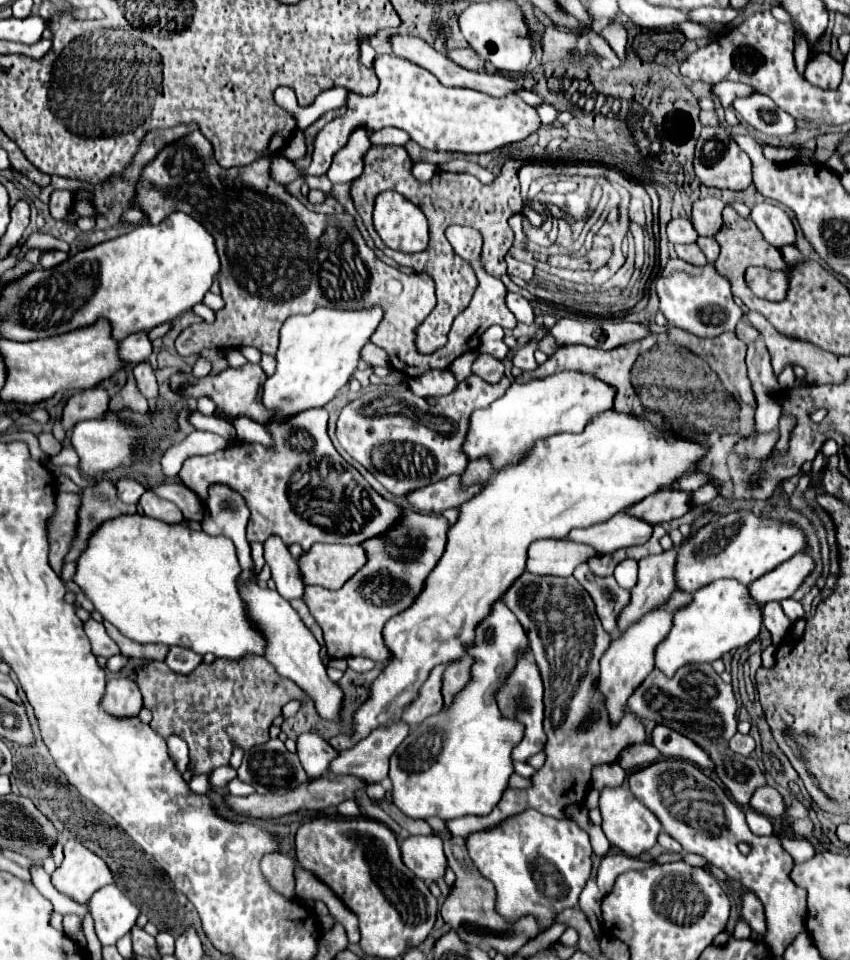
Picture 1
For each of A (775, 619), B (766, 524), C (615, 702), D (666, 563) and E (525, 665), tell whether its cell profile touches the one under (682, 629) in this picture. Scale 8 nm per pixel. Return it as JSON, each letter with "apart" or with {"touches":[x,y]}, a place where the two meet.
{"A":{"touches":[762,614]},"B":{"touches":[723,578]},"C":{"touches":[670,628]},"D":"apart","E":"apart"}

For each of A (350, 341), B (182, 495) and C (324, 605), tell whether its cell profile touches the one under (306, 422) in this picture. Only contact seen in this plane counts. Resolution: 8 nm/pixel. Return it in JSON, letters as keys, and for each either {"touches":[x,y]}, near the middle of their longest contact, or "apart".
{"A":{"touches":[296,412]},"B":{"touches":[192,492]},"C":{"touches":[383,535]}}

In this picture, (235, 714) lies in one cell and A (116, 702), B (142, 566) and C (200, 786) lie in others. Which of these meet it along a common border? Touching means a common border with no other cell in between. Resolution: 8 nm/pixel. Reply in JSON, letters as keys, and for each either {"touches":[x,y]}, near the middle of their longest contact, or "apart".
{"A":{"touches":[139,690]},"B":{"touches":[231,661]},"C":{"touches":[202,773]}}

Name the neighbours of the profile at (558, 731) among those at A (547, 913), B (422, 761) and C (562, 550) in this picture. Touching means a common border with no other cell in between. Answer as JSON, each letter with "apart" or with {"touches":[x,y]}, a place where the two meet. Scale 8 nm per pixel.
{"A":{"touches":[518,814]},"B":{"touches":[480,815]},"C":{"touches":[547,575]}}

